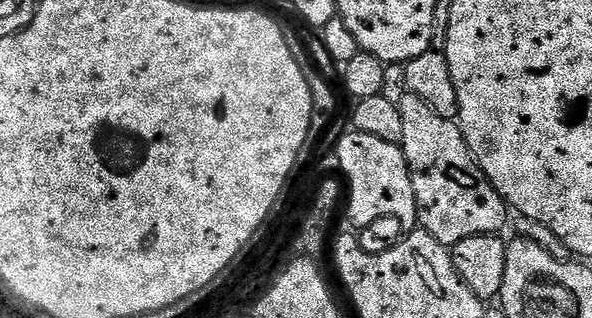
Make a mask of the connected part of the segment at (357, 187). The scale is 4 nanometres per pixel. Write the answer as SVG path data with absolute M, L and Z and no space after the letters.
M354 129L339 139L339 167L351 186L347 215L355 227L371 227L378 219L396 219L403 229L416 226L419 214L413 197L413 181L409 177L403 149L397 143L381 141Z

